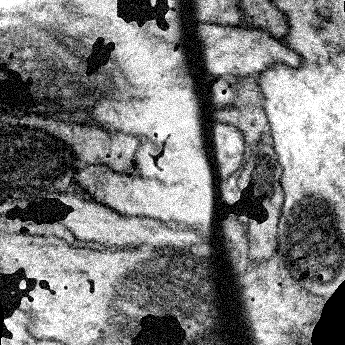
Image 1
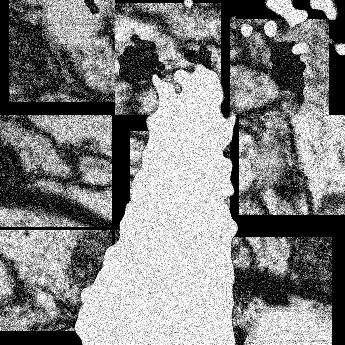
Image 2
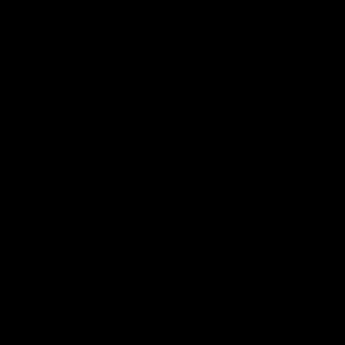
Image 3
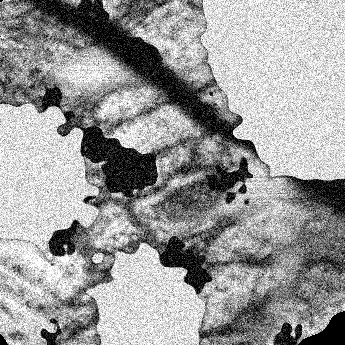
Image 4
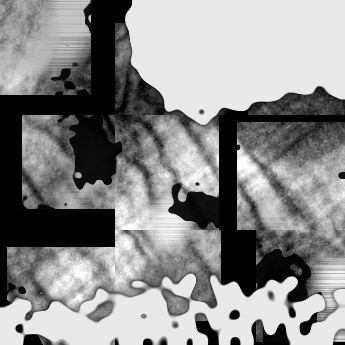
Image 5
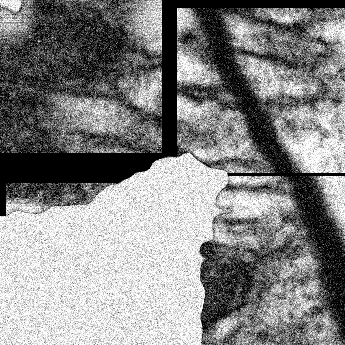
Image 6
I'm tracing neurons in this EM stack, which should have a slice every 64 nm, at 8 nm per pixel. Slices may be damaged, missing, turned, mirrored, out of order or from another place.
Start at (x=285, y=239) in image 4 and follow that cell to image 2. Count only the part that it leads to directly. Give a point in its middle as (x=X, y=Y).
(x=93, y=60)

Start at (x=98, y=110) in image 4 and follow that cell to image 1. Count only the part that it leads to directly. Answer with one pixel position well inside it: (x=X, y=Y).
(x=94, y=224)

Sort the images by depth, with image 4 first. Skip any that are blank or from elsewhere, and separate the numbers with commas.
4, 6, 5, 1, 2

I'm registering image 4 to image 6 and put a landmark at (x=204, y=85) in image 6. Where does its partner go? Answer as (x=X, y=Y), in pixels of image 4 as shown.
(x=225, y=231)

